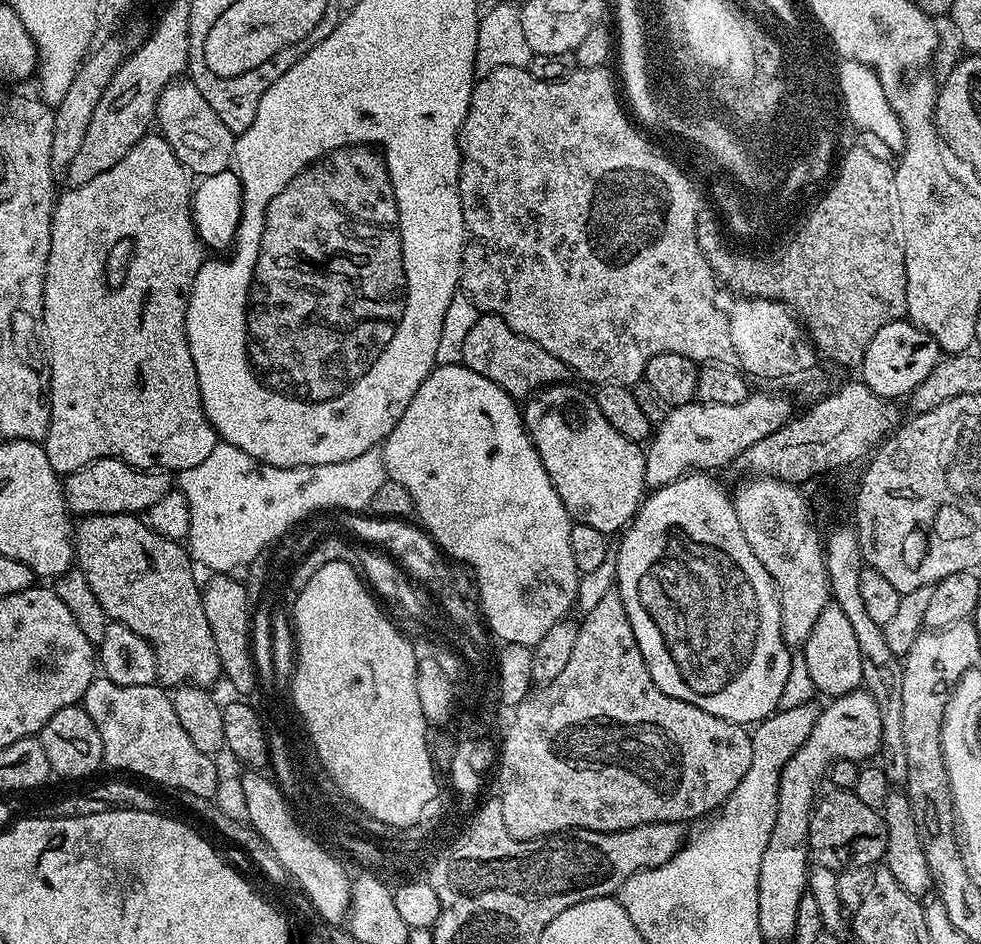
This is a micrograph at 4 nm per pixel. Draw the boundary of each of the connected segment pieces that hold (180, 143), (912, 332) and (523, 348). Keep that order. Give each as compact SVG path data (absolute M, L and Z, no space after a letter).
M177 78L162 90L156 103L155 123L159 135L193 177L201 178L226 171L234 160L234 134L222 126L222 118L210 110L210 102L198 94L191 78Z
M895 320L870 338L870 346L866 346L864 360L858 366L861 372L862 382L874 394L893 402L901 398L907 398L934 370L934 366L942 359L942 353L938 342L926 330L922 330L911 320Z
M481 314L478 322L466 334L466 342L462 345L462 363L474 374L482 374L482 378L490 378L502 390L506 390L513 398L531 397L541 388L552 384L562 384L569 379L570 369L550 350L542 350L538 342L530 342L530 338L522 338L522 334L514 334L502 318Z

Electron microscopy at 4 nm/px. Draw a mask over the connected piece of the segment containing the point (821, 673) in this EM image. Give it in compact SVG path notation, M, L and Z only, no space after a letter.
M830 602L823 608L818 616L818 622L814 624L807 642L802 646L802 662L810 673L811 681L814 682L817 691L828 698L844 696L846 693L857 691L863 683L862 660L859 657L858 642L855 633L842 612L834 602Z

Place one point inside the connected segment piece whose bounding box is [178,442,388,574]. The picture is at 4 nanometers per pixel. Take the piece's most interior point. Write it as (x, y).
(237, 503)

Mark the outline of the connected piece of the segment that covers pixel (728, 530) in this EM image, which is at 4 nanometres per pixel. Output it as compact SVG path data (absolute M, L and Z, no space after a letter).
M693 471L668 485L653 488L645 495L631 524L623 529L619 537L621 540L618 540L615 583L626 606L630 626L634 626L634 638L638 638L638 650L642 650L642 658L650 670L650 678L654 678L660 689L670 694L670 698L682 698L682 702L690 702L698 706L698 710L706 710L706 714L726 718L735 724L755 726L780 708L782 686L786 686L786 678L792 669L794 657L788 645L784 643L776 583L772 581L770 574L766 574L766 566L762 566L762 562L754 558L754 550L750 550L750 542L746 542L746 534L742 534L742 526L738 526L738 514L733 497L729 493L727 496L723 486L711 478L711 475L703 471Z

